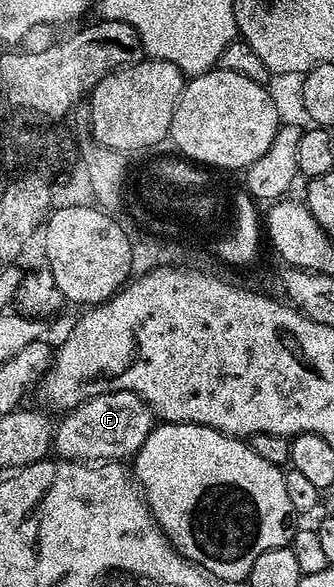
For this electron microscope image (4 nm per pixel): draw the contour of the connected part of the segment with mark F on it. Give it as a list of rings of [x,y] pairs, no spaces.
[[[110,391],[106,395],[95,395],[92,399],[87,399],[85,403],[80,403],[78,406],[72,408],[71,411],[67,412],[63,416],[64,419],[61,423],[57,422],[54,427],[54,451],[60,455],[59,458],[64,461],[120,461],[123,460],[123,455],[128,455],[128,457],[135,456],[136,450],[139,449],[146,437],[152,432],[154,426],[154,416],[148,407],[145,406],[144,402],[136,395],[130,393],[129,391]]]

